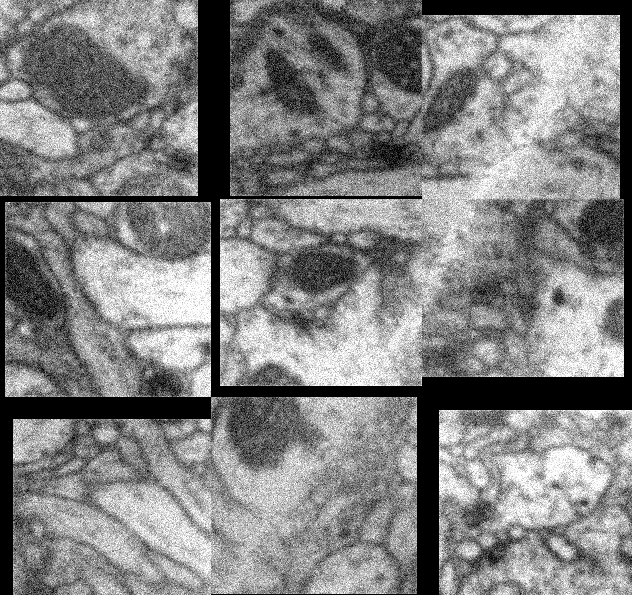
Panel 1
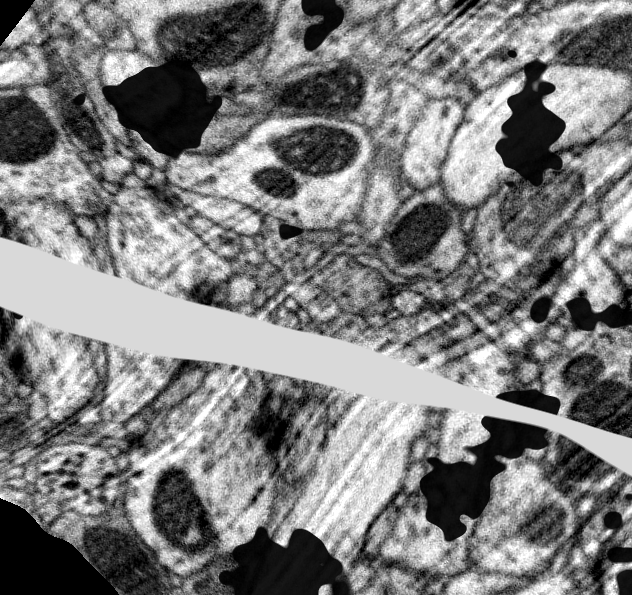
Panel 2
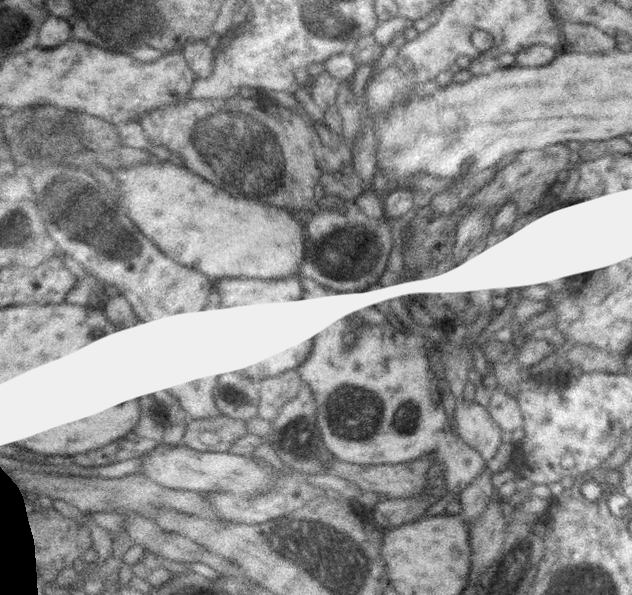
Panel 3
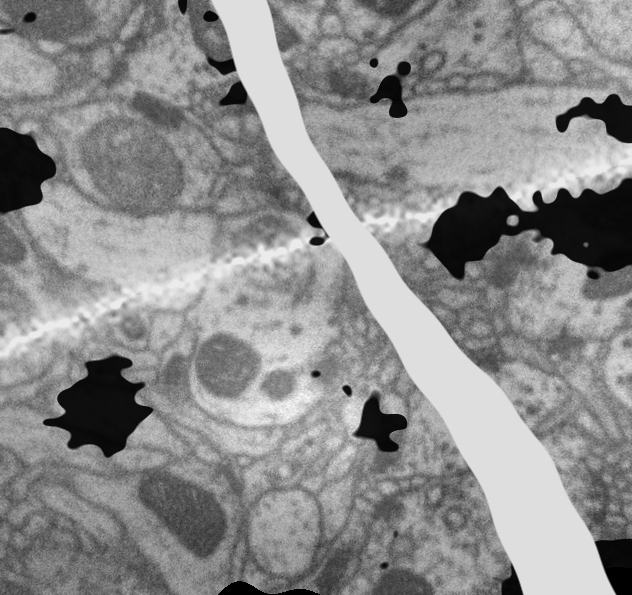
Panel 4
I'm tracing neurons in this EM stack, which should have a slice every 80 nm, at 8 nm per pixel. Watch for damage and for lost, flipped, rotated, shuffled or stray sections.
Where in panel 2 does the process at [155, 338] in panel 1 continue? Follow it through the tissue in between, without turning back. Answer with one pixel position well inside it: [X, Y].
[420, 160]

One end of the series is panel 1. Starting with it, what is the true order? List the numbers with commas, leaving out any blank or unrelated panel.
1, 4, 3, 2

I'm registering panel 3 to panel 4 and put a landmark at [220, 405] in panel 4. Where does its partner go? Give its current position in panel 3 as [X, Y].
[354, 448]

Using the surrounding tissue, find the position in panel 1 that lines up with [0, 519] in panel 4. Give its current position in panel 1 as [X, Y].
[25, 589]

